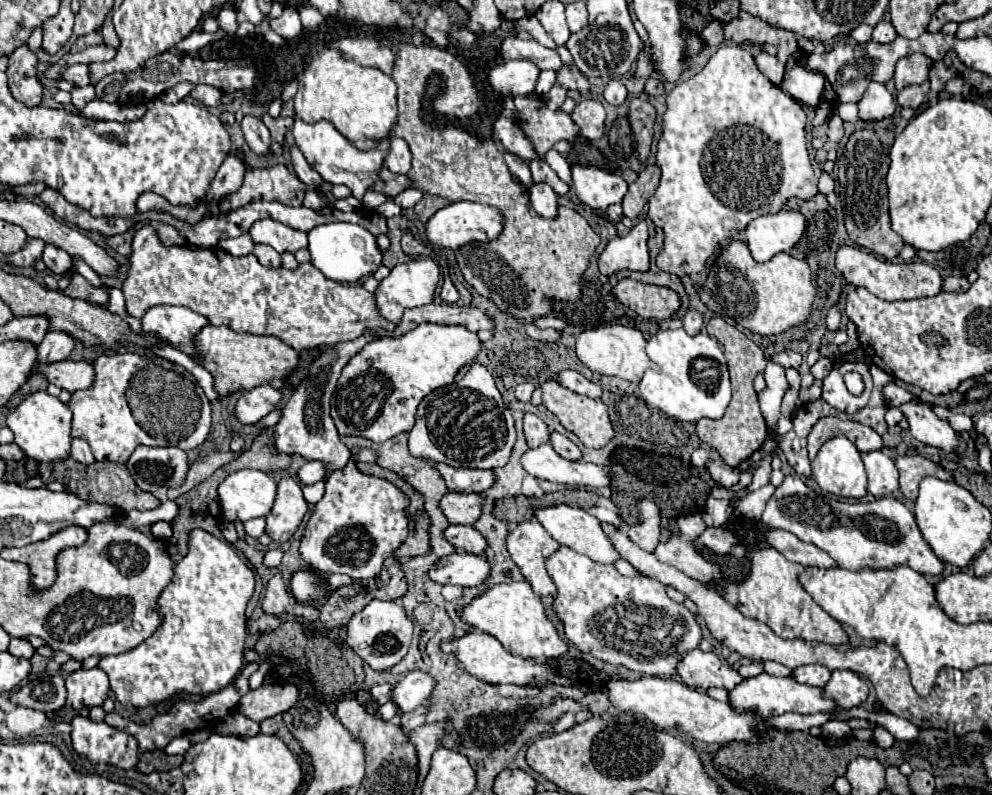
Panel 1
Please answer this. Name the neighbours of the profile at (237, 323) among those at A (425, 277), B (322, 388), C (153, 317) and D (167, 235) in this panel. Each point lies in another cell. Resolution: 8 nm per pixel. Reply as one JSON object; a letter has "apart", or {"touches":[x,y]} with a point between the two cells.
{"A":{"touches":[380,312]},"B":{"touches":[358,336]},"C":{"touches":[178,305]},"D":{"touches":[161,239]}}

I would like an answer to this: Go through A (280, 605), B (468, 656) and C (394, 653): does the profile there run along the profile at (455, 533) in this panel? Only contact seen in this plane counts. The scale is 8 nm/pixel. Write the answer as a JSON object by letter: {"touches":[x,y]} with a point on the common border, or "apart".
{"A":"apart","B":"apart","C":"apart"}

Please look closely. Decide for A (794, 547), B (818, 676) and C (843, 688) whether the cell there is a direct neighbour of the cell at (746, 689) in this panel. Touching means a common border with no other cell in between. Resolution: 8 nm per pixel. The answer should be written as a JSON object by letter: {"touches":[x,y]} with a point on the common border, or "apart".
{"A":"apart","B":{"touches":[805,683]},"C":{"touches":[830,697]}}

